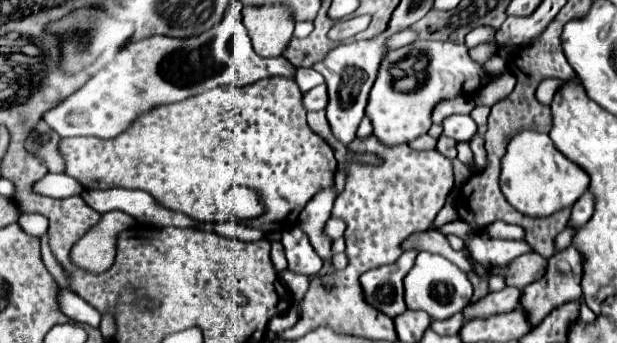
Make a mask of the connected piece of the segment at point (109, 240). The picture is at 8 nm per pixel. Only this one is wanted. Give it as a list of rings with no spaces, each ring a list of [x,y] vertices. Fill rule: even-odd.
[[[108,211],[102,213],[100,223],[92,227],[76,243],[70,252],[72,263],[84,271],[100,273],[112,267],[116,239],[122,231],[126,231],[137,224],[136,220],[122,211]]]

